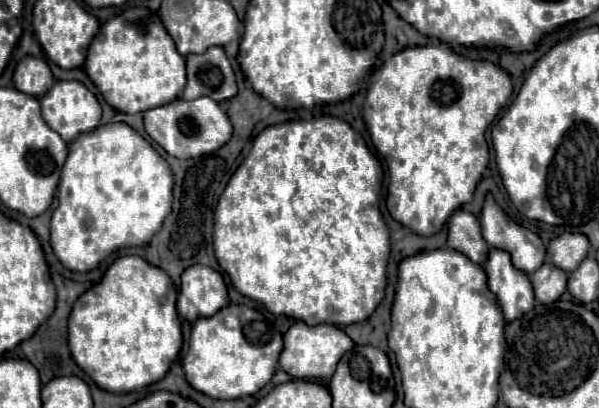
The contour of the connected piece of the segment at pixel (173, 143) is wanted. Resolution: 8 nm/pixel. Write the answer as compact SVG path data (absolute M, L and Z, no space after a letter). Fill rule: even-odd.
M198 97L194 101L176 99L168 105L150 109L144 113L146 133L172 157L192 159L218 151L232 137L232 123L226 111L210 97Z

